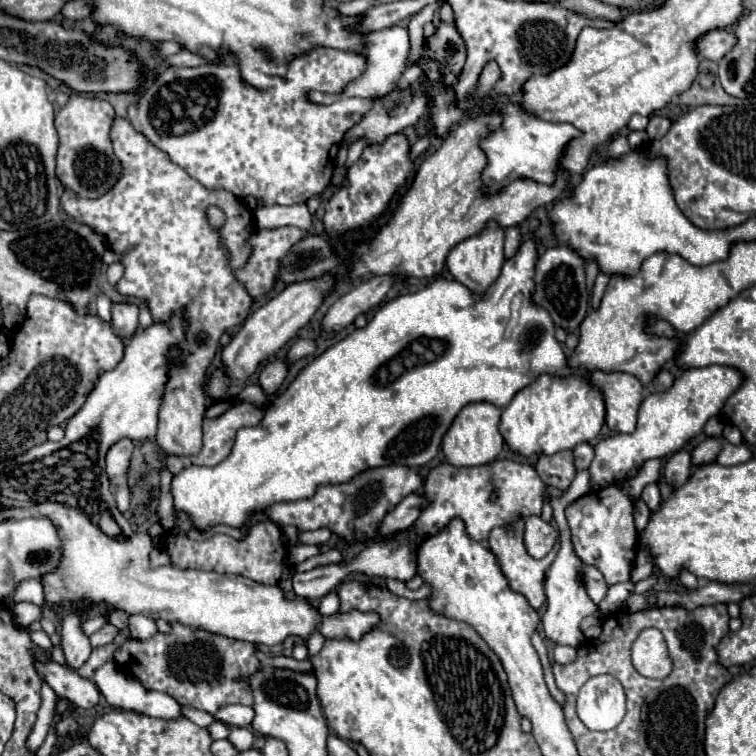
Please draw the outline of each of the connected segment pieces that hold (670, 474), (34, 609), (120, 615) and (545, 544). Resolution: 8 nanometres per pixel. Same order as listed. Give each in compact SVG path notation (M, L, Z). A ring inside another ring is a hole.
M680 450L676 454L672 454L666 462L664 468L664 480L672 486L678 488L678 484L684 484L692 472L692 460L690 460L690 452L688 450Z
M21 602L13 609L14 620L20 628L28 628L28 626L39 620L42 615L40 606L30 602Z
M112 610L109 613L109 623L116 626L118 630L128 627L128 615L121 610Z
M532 516L526 520L524 546L532 558L544 558L552 550L552 546L556 544L556 540L558 540L556 530L548 522L544 522L542 518Z

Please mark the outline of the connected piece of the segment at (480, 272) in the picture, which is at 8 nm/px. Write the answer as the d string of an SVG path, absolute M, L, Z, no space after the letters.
M488 222L488 226L484 228L484 232L480 236L472 236L472 238L460 242L458 246L454 246L446 260L446 266L448 266L450 274L454 276L454 280L464 284L476 296L484 294L488 290L488 286L500 276L502 264L504 264L504 230L498 228L498 224L494 224L494 222Z

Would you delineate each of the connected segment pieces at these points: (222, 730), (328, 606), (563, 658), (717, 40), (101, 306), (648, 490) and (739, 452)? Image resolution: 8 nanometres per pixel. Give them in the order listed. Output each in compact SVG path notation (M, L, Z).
M214 720L214 722L208 726L208 732L210 732L210 736L212 736L214 740L220 740L220 738L228 738L228 732L230 732L230 728L228 728L224 722L220 722L220 720Z
M330 592L322 598L320 602L320 608L318 608L320 616L332 616L338 612L338 594L336 592Z
M554 646L554 662L556 664L570 664L576 660L576 650L566 646Z
M710 30L704 36L700 36L694 42L698 56L706 60L720 60L732 46L734 46L734 34L726 30Z
M98 294L98 296L96 296L96 300L94 300L94 306L96 306L96 314L98 314L102 320L110 322L110 312L108 312L108 298L106 298L104 294Z
M648 484L648 486L642 490L642 500L648 504L650 510L658 508L658 504L660 504L660 490L658 490L658 486L656 486L656 484Z
M724 442L724 448L722 452L718 454L716 462L722 464L722 466L732 466L732 464L742 464L742 462L748 462L752 458L752 452L746 444L730 444L730 442Z

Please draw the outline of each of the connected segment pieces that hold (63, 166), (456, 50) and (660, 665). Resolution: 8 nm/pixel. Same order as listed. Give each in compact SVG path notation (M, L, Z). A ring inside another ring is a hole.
M72 92L66 106L56 114L54 126L60 138L56 156L56 176L60 182L84 198L98 198L106 194L118 180L122 166L112 152L110 144L110 120L114 108L110 102L82 92Z
M440 22L434 36L426 40L424 56L436 58L444 70L444 80L448 84L454 84L454 80L458 78L458 72L466 62L466 46L456 26Z
M646 628L640 632L632 646L632 664L642 676L648 678L666 678L672 672L672 658L662 632L656 628Z

